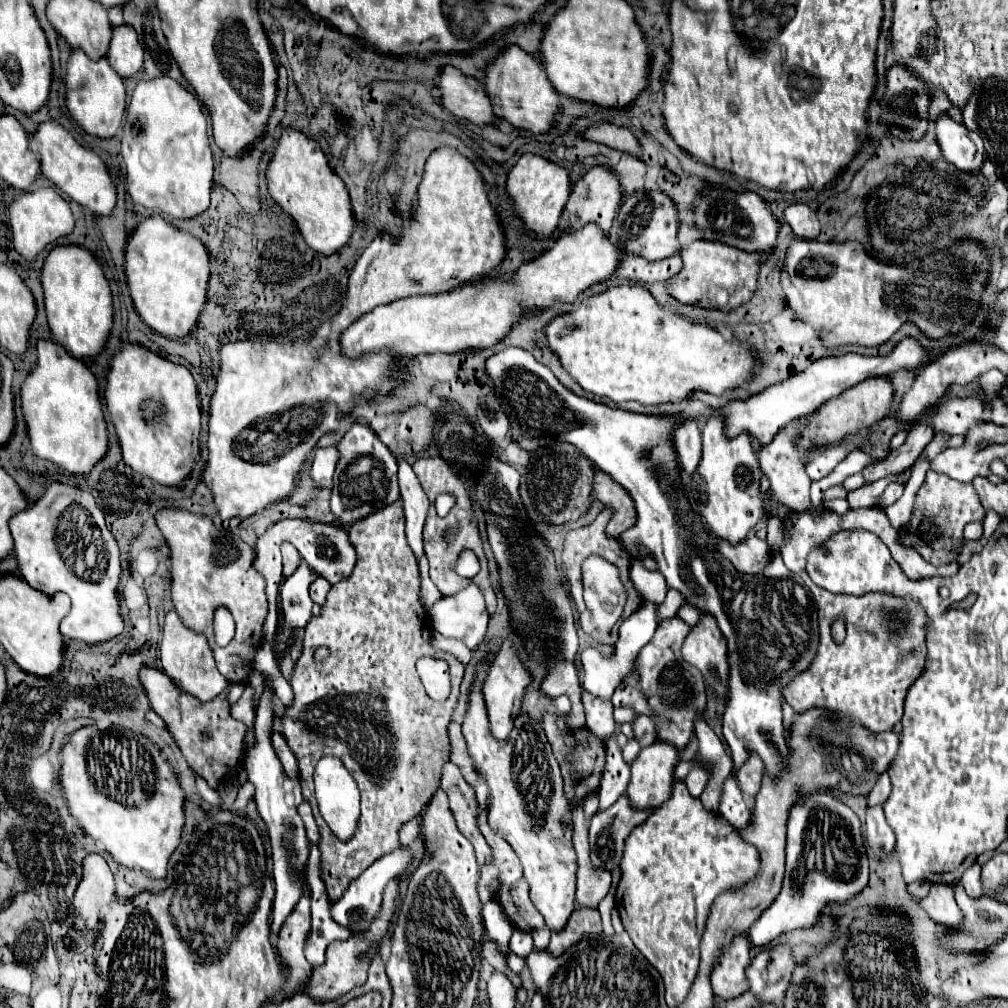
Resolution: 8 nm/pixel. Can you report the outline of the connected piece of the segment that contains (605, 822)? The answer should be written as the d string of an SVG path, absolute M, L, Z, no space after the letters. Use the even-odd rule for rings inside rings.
M621 795L609 809L597 811L589 825L593 865L607 869L613 859L621 859L625 839L651 811L653 809L633 809L627 795Z

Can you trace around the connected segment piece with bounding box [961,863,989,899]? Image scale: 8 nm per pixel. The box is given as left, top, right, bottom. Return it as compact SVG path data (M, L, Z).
M975 863L975 865L971 865L965 873L963 873L963 877L961 877L961 885L965 887L965 893L969 895L969 897L989 897L989 893L985 893L983 891L983 887L981 887L981 867Z

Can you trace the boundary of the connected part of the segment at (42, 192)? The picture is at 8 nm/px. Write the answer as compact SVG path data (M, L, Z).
M37 189L33 193L23 193L17 201L13 201L9 211L11 211L11 231L15 251L29 263L33 263L49 243L69 235L75 227L69 203L61 199L53 189Z

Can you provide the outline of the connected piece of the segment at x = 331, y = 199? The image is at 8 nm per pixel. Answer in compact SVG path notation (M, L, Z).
M285 129L267 169L267 183L271 197L295 219L303 239L311 249L319 251L319 255L333 255L349 243L355 227L349 191L341 177L329 167L317 141L301 131Z

